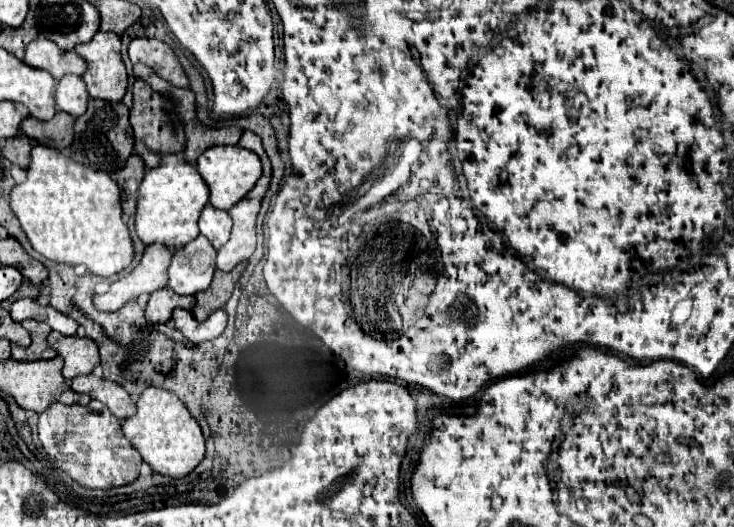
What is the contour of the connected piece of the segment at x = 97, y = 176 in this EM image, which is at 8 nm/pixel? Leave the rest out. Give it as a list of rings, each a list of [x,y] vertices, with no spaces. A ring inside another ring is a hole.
[[[37,144],[31,150],[31,164],[27,168],[27,180],[17,184],[9,194],[9,206],[19,220],[23,232],[27,234],[35,252],[45,256],[51,262],[79,266],[83,264],[87,272],[109,278],[129,266],[133,258],[133,244],[129,238],[127,224],[121,220],[119,204],[119,186],[103,172],[93,172],[83,164],[77,164],[69,156],[63,156],[59,150]]]

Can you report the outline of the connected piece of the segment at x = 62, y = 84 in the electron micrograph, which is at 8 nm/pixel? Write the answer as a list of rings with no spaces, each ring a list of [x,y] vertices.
[[[63,76],[55,84],[55,108],[63,110],[75,118],[85,114],[89,94],[85,92],[85,84],[81,84],[81,76]]]

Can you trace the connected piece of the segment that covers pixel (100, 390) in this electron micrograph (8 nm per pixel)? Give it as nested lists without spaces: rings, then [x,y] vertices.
[[[93,374],[75,376],[71,380],[71,390],[89,394],[91,398],[103,402],[111,410],[111,414],[117,416],[119,420],[125,420],[135,412],[135,402],[131,400],[131,396],[119,384],[107,378],[97,378]]]

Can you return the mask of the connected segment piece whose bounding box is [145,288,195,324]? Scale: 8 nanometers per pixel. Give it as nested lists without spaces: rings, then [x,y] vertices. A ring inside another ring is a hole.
[[[169,288],[155,290],[147,302],[145,316],[153,324],[163,324],[171,318],[171,312],[179,306],[185,310],[191,310],[195,304],[193,296],[177,296],[175,292],[169,292]]]

